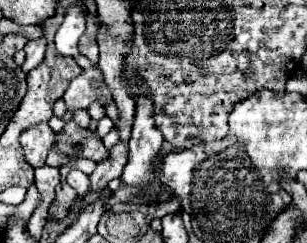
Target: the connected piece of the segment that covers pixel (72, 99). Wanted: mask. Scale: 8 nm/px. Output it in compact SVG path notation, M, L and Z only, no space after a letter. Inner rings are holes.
M77 55L77 65L81 67L81 75L71 79L69 87L65 89L63 101L67 105L67 111L77 109L89 109L91 103L101 103L103 107L113 103L111 89L107 87L103 73L99 71L99 65L91 65L91 61L83 55ZM93 81L103 81L99 87L93 87Z

